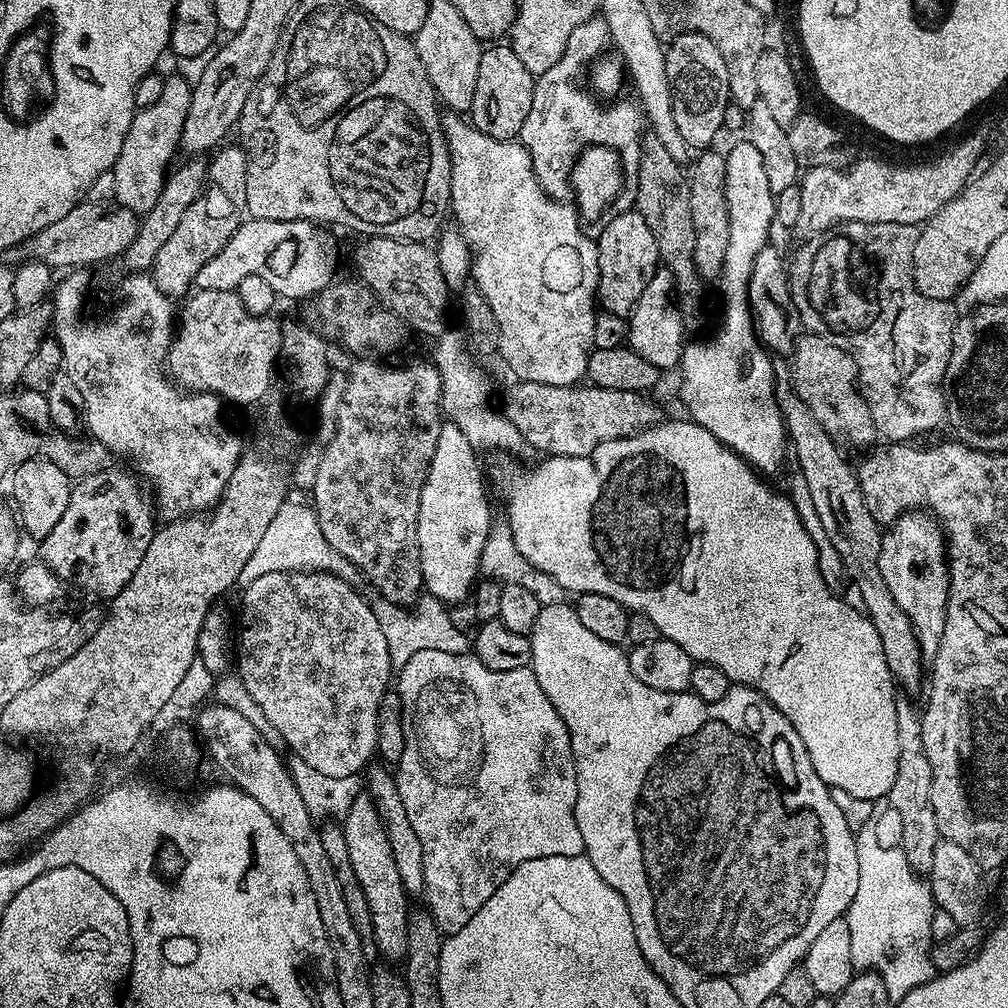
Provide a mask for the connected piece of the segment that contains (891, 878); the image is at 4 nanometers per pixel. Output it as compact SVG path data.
M868 823L855 833L858 850L858 894L850 902L846 919L850 926L850 954L853 965L860 970L871 970L881 978L889 997L893 1001L900 1000L910 990L930 982L937 975L932 965L932 945L930 934L930 918L934 918L937 906L932 896L932 888L921 873L916 872L906 862L906 854L898 846L887 848L880 841L875 825Z

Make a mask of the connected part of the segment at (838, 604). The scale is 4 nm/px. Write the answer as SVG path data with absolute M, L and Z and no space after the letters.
M691 418L683 419L665 419L645 432L602 442L602 446L588 456L549 456L533 468L510 469L503 476L500 488L508 499L506 523L512 531L518 554L522 554L530 566L542 570L542 574L550 574L565 593L602 594L620 603L629 613L646 614L646 618L658 626L661 637L678 642L692 661L718 666L733 685L761 692L788 719L790 726L798 730L798 738L802 738L802 746L806 746L806 754L810 754L818 778L822 778L829 789L846 790L846 794L854 794L854 798L873 802L885 799L890 786L894 786L894 774L898 774L898 692L882 654L878 630L874 630L872 621L859 607L851 608L846 601L840 600L844 598L826 586L816 561L814 542L806 526L802 526L802 518L791 499L783 491L775 492L761 473L734 450L718 442L710 430L698 426Z

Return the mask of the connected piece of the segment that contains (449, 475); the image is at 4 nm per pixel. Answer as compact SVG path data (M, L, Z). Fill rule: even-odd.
M451 422L441 423L438 430L438 446L434 446L434 458L422 494L418 502L418 554L420 573L427 595L433 596L445 606L456 606L469 599L480 572L482 546L488 541L488 530L494 523L492 508L488 505L488 492L484 489L484 472L480 469L478 450Z

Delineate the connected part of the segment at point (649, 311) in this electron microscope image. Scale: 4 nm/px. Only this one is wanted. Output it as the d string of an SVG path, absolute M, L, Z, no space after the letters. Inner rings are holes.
M664 266L657 267L654 278L646 282L646 290L642 290L642 298L638 298L636 307L632 309L627 321L627 347L646 358L646 362L650 362L650 366L655 368L667 370L675 369L679 365L680 356L684 353L686 331L677 308L670 270Z

